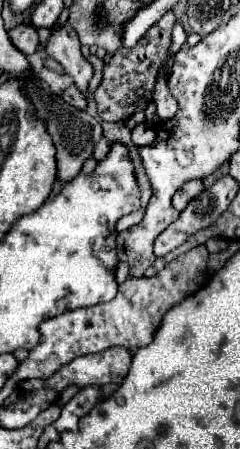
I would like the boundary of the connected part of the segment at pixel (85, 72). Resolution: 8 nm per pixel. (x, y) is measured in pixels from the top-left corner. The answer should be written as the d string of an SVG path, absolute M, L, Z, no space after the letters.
M68 23L54 29L50 39L46 43L40 43L40 47L50 59L56 59L58 63L64 65L66 73L74 79L76 87L82 93L88 91L88 81L92 77L92 65L88 63L88 59L82 57L78 35Z

